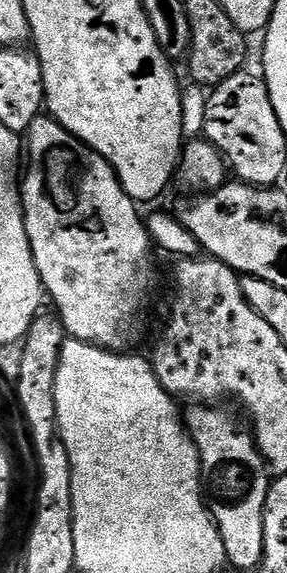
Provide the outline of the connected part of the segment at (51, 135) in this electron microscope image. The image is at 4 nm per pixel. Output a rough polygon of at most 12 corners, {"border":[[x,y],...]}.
{"border":[[50,115],[25,231],[72,338],[130,350],[155,269],[140,206]]}

